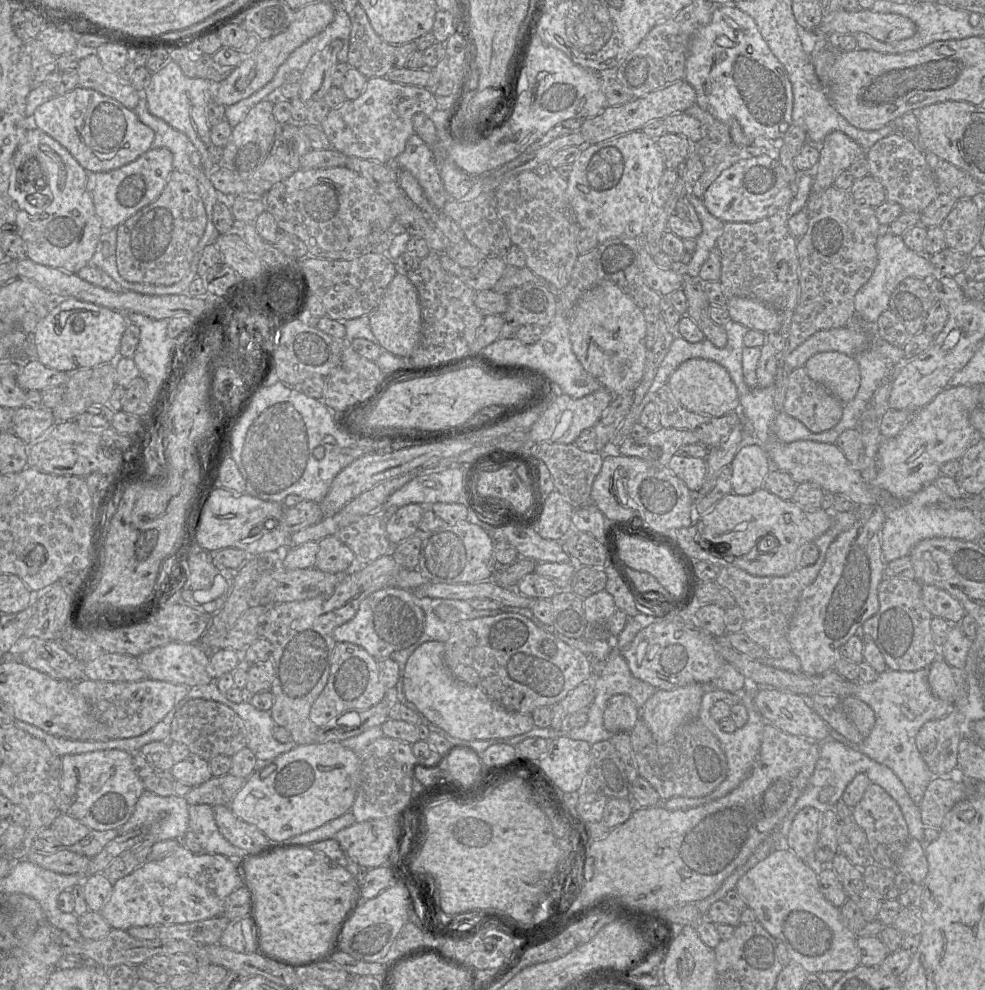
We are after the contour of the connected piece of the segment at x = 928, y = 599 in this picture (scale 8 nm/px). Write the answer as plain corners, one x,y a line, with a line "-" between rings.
922,585
922,600
933,617
941,617
950,624
962,621
966,611
962,604
946,590
933,586

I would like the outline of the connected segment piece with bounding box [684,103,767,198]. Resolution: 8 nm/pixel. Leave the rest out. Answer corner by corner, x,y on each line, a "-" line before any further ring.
697,103
686,109
684,113
697,119
702,127
701,140
697,143
692,143
692,152
696,152
698,154
704,166
702,175
692,187
692,194
695,197
702,198
705,191
721,174
721,172
736,162
760,155
767,155
767,149
764,147
741,146
736,144
730,136
728,124
718,120
710,113
703,110

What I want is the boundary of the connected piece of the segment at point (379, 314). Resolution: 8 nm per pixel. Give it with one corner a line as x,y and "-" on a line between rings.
397,273
394,276
382,295
378,305
370,312
368,316
371,331
378,341
380,347
396,356
409,358
414,346
419,340
422,325
422,315
416,288
406,275

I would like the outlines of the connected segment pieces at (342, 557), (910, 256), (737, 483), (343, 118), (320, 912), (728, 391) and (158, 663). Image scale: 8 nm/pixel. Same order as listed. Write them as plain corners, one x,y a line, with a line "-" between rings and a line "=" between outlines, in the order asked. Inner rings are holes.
327,536
318,542
314,567
327,573
347,573
355,566
354,553
336,536
=
890,232
881,234
876,243
877,265
869,280
857,291
854,297
855,315
866,324
875,325
879,316
888,309
890,297
898,284
908,277
920,279
941,278
944,276
935,268
927,255
917,253
904,243
901,236
=
756,441
746,442
732,462
731,486
736,495
749,495
763,487
773,464
765,448
=
376,77
368,79
364,92
357,99
346,99
338,108
330,109
320,128
333,148
344,155
392,165
395,159
404,152
407,140
415,134
413,116
417,113
424,113
430,117
435,110
436,100
428,89
391,82
385,77
=
280,848
243,859
240,864
242,882
251,894
251,916
260,948
278,958
301,961
324,953
333,940
336,928
350,907
356,878
324,853
307,848
=
693,358
683,362
670,375
667,384
679,403
694,413
721,417
739,406
737,388
728,371
720,364
708,359
=
171,641
138,657
147,678
188,687
214,681
209,669
209,651
199,643

